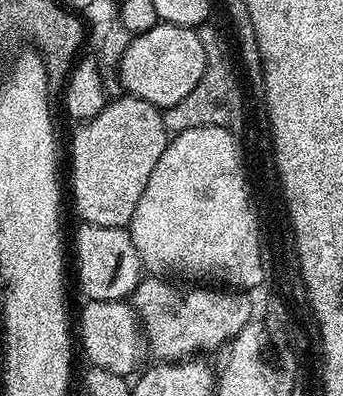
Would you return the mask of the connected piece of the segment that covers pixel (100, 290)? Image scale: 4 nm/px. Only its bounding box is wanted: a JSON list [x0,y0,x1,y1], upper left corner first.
[74,224,142,301]

